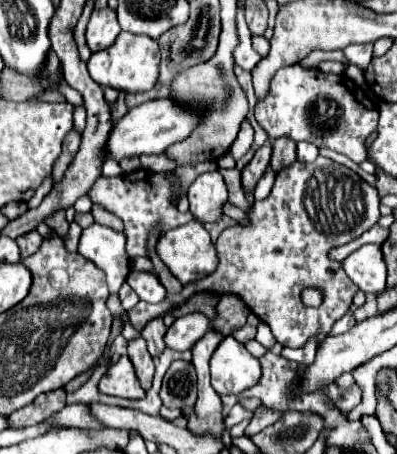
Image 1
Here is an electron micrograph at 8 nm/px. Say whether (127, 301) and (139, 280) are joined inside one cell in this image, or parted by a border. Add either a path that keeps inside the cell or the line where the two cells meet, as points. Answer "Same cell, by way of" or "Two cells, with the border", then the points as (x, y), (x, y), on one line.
Two cells, with the border (126, 282), (129, 283), (129, 285), (133, 288), (133, 291), (137, 293), (140, 300)

